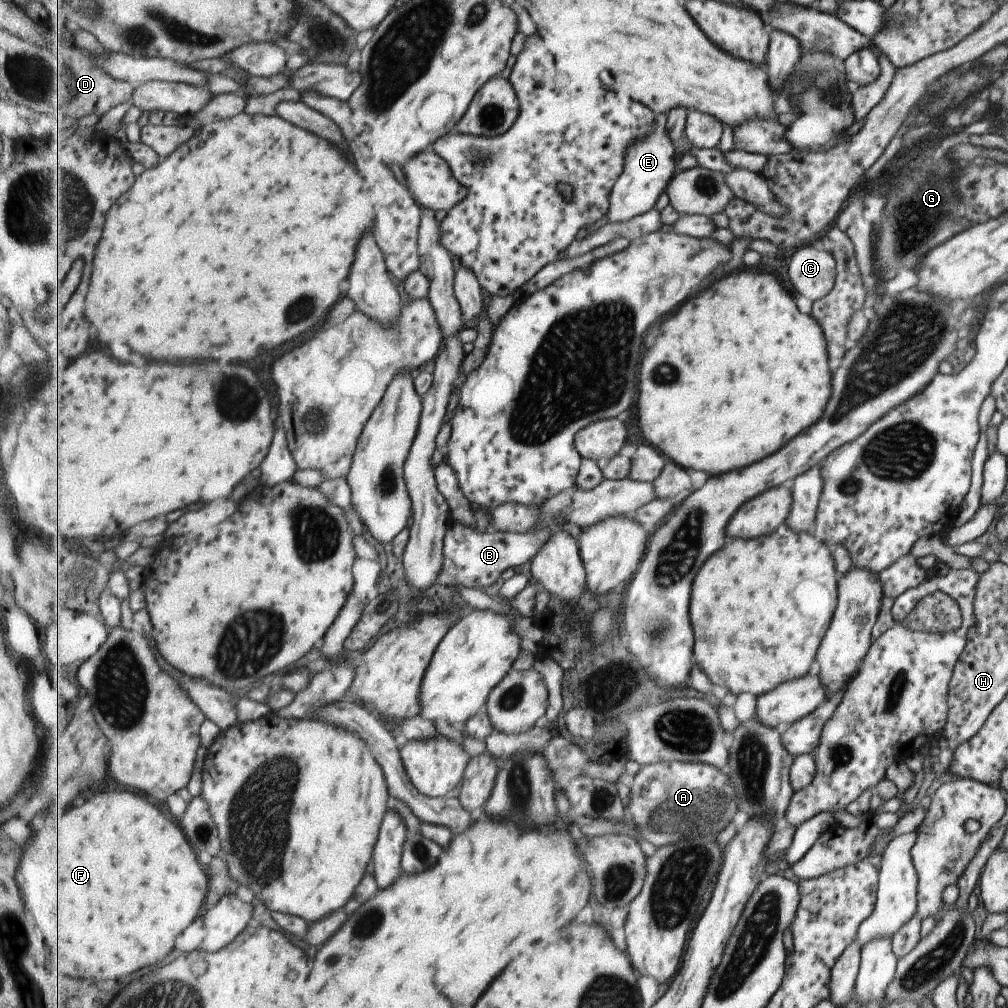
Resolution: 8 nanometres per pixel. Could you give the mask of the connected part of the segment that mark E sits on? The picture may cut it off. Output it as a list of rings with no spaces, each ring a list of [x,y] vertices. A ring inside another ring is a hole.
[[[656,115],[656,127],[654,132],[645,140],[638,141],[628,149],[626,154],[625,171],[620,176],[611,194],[610,211],[608,221],[611,223],[626,223],[657,206],[661,194],[666,192],[673,178],[678,173],[675,169],[675,144],[668,137],[666,129],[668,115]]]

